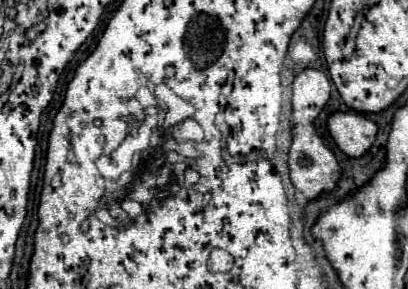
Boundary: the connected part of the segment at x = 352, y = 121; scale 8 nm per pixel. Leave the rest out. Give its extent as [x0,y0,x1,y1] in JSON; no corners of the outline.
[326,111,378,157]

